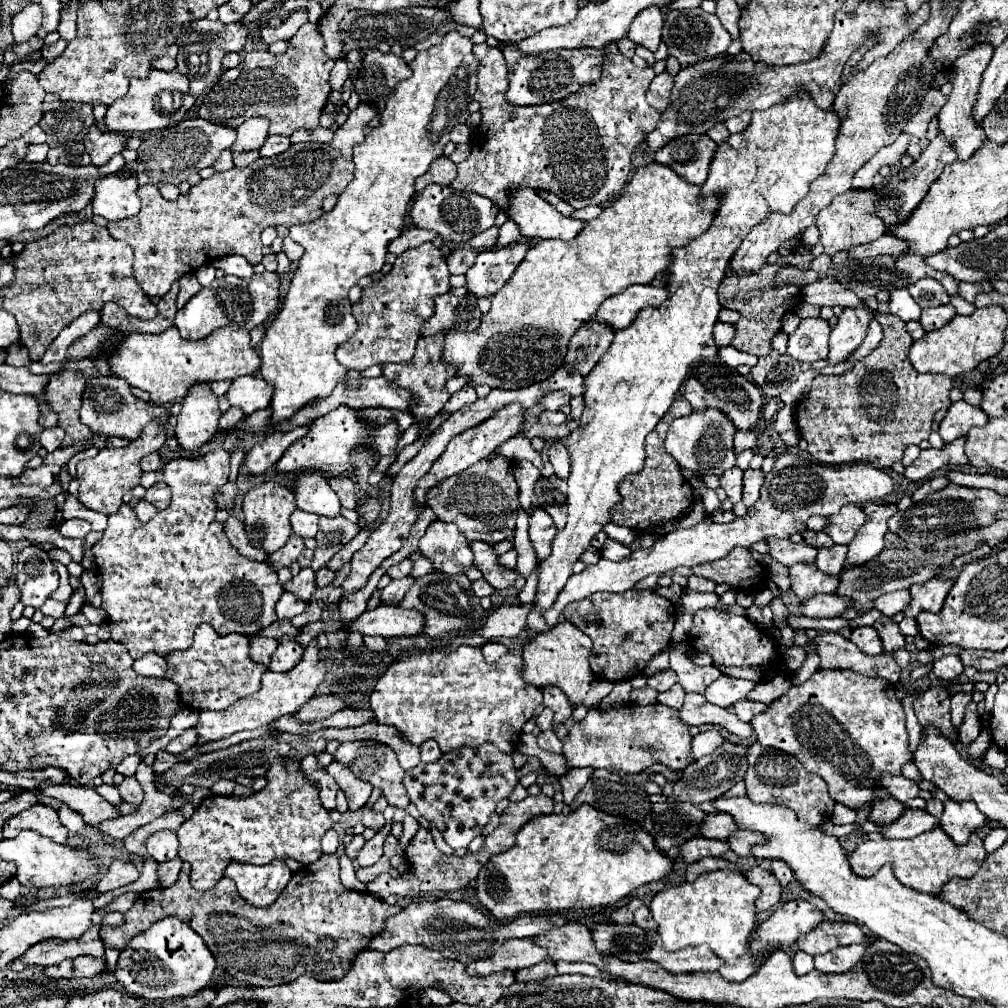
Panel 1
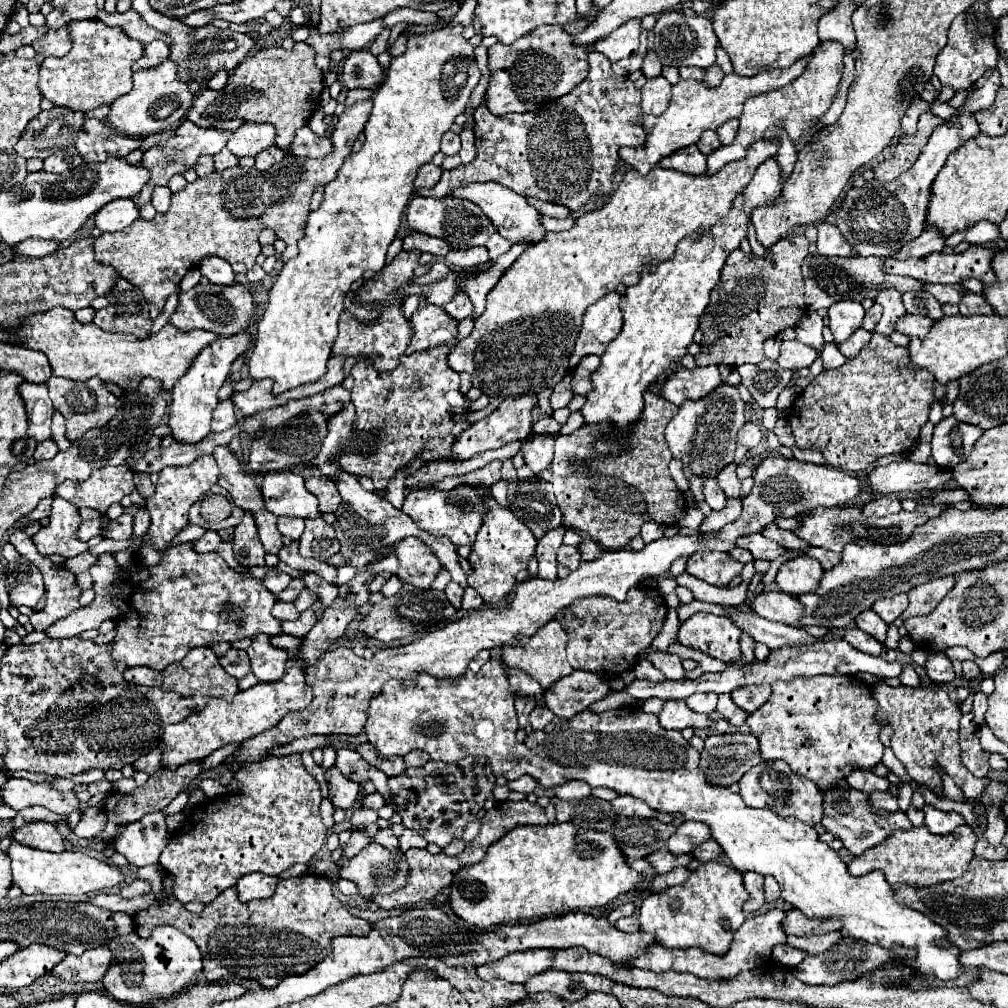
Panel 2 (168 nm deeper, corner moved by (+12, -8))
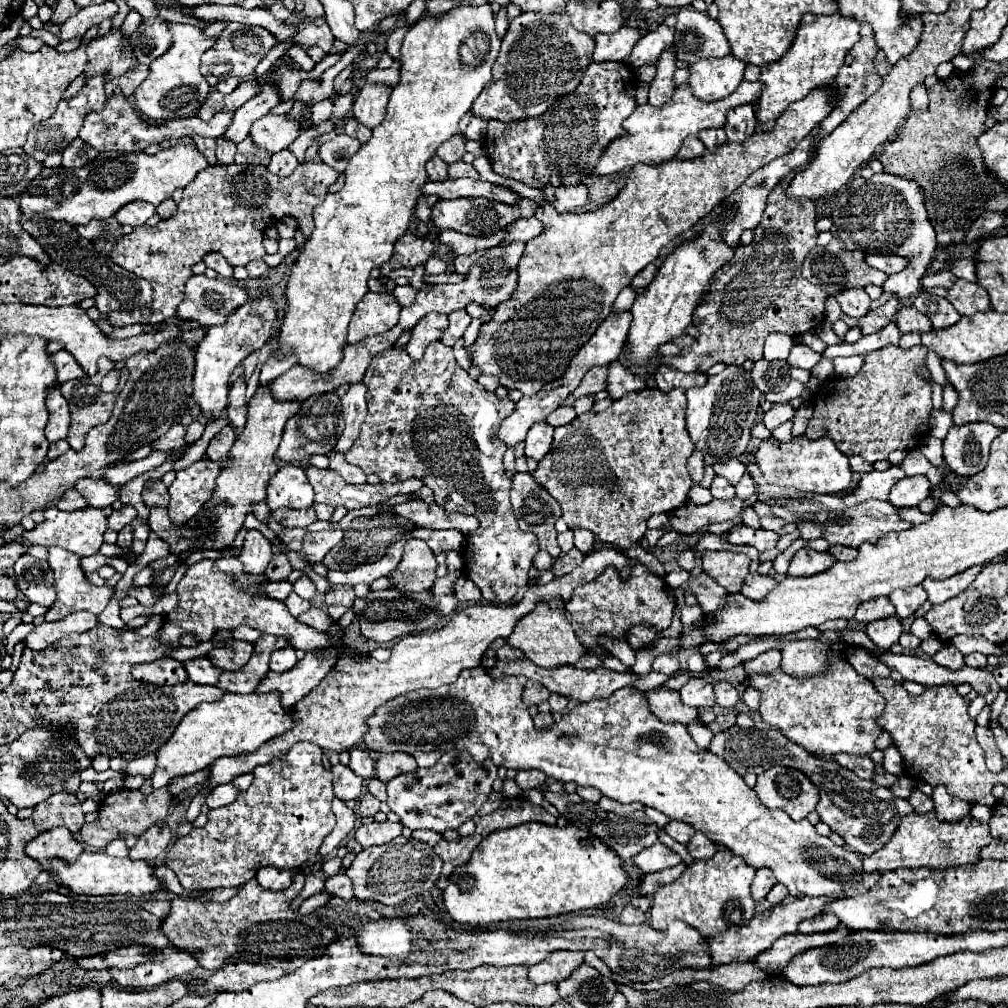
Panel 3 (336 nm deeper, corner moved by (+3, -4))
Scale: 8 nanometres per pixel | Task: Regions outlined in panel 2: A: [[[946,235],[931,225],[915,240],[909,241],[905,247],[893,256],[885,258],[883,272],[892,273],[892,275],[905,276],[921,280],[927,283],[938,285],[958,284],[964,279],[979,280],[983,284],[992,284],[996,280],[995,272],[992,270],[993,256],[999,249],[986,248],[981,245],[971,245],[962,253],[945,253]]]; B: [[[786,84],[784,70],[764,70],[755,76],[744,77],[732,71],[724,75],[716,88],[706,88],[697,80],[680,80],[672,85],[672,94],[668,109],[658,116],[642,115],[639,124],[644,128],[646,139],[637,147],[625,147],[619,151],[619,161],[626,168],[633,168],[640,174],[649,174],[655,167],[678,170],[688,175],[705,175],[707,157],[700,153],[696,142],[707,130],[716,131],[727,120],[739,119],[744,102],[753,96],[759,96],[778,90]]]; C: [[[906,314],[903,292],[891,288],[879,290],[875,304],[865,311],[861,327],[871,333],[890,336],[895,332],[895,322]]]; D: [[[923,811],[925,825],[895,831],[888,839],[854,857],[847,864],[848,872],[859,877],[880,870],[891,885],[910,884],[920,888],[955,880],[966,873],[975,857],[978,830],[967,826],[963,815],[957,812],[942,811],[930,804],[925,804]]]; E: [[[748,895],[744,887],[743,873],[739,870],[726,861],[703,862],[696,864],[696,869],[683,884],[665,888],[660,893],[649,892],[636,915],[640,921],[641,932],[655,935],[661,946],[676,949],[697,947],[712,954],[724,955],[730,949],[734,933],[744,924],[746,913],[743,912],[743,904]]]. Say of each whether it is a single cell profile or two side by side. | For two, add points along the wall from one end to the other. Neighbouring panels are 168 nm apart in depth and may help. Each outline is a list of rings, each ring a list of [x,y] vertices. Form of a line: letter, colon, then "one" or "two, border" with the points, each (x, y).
A: two, border (942, 252), (934, 251), (922, 256), (908, 256), (904, 258), (892, 257)
B: two, border (695, 145), (690, 144), (673, 151), (666, 155), (657, 166)
C: two, border (875, 303), (882, 309), (882, 313), (872, 328), (873, 332)
D: two, border (964, 823), (961, 823), (946, 834), (932, 833), (925, 824)
E: one

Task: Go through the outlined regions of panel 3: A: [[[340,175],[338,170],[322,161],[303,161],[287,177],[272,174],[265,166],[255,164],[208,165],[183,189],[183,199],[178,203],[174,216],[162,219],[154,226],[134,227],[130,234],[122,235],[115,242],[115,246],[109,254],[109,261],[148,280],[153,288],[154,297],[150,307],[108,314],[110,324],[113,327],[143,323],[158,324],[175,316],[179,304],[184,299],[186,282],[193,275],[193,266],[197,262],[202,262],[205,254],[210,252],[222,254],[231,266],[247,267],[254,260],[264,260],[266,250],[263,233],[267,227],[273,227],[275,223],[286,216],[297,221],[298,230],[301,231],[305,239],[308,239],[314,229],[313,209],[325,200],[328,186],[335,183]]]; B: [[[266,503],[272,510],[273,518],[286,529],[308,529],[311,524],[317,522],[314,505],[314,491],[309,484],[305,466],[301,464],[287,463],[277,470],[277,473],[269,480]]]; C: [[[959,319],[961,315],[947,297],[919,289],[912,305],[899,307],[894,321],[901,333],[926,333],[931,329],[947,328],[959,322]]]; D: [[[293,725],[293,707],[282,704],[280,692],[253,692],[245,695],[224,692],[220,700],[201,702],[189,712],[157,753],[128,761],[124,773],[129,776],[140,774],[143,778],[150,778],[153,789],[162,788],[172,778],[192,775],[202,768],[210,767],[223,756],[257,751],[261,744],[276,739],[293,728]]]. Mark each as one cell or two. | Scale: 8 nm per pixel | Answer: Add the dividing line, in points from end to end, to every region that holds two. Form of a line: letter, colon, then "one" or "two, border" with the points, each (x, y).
A: one
B: two, border (311, 508), (295, 509), (289, 507), (272, 511)
C: two, border (912, 306), (918, 309), (930, 321), (933, 328)
D: two, border (156, 753), (156, 767), (150, 777)

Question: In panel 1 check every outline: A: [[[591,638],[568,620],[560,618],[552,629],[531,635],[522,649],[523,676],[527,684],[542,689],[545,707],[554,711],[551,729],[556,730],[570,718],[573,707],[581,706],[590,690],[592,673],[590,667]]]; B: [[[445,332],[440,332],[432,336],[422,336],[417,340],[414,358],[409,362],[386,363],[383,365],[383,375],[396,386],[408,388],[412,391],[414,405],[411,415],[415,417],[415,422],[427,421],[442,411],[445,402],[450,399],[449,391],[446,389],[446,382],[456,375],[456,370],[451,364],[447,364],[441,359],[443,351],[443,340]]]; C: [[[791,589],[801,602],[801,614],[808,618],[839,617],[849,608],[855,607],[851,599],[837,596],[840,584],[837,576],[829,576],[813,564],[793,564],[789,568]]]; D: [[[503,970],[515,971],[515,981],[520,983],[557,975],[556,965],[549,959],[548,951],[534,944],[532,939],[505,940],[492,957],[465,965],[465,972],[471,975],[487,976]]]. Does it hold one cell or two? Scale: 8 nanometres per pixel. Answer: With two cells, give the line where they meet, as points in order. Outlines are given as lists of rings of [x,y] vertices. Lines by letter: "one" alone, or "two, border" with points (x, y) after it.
A: two, border (542, 689), (547, 686), (555, 686), (573, 706)
B: one
C: two, border (835, 593), (819, 593), (800, 601)
D: two, border (548, 959), (531, 965), (515, 971)

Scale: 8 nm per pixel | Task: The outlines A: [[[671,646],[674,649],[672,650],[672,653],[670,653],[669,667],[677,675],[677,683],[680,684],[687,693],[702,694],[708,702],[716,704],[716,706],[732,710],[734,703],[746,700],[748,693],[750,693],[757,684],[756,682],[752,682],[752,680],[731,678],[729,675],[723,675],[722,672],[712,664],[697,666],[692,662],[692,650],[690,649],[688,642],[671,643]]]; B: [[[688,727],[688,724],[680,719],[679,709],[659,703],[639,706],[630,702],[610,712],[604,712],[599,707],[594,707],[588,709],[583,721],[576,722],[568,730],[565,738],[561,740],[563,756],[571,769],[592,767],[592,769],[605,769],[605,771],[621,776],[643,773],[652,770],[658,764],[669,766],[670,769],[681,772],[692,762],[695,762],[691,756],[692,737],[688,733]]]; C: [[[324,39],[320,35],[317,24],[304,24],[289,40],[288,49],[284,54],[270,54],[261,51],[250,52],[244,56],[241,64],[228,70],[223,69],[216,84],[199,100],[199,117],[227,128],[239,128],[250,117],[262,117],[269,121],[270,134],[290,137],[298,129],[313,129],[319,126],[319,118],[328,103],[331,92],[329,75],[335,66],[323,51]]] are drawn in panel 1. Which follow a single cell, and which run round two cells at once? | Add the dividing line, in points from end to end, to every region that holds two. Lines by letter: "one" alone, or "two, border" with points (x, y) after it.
A: two, border (723, 675), (717, 677), (704, 690), (704, 694)
B: one
C: one

